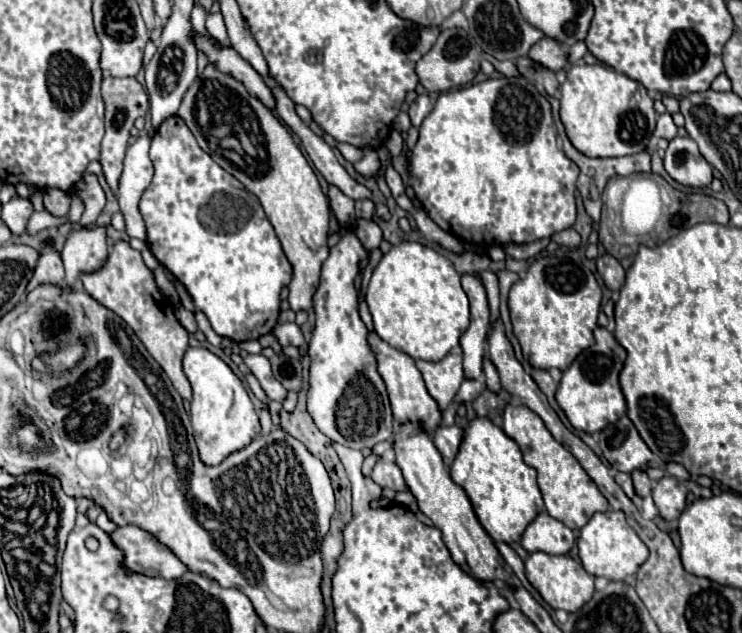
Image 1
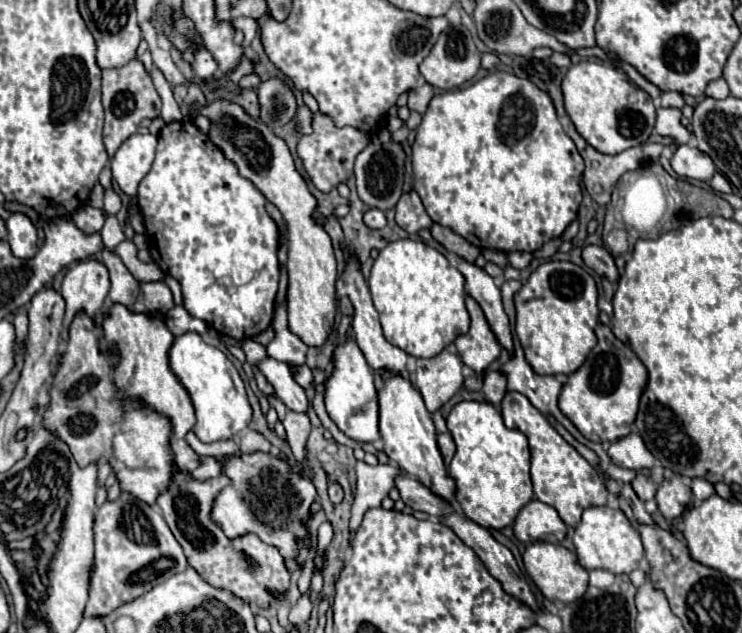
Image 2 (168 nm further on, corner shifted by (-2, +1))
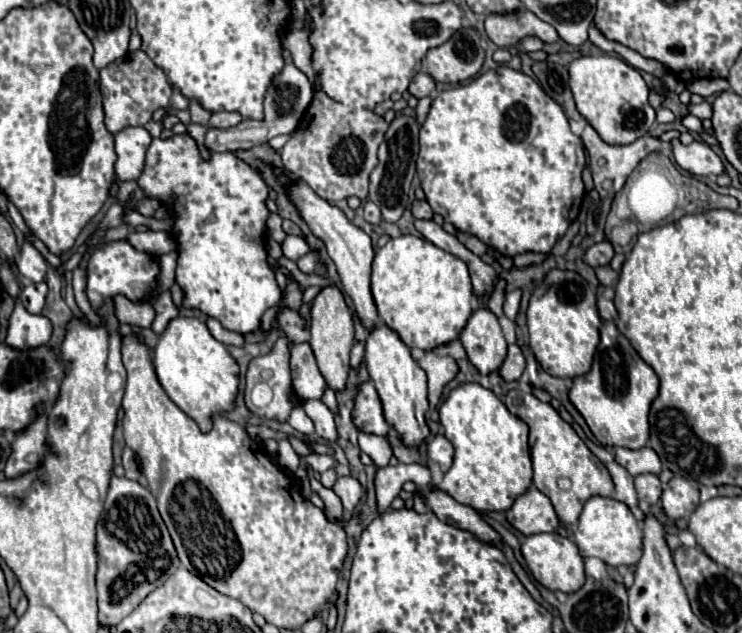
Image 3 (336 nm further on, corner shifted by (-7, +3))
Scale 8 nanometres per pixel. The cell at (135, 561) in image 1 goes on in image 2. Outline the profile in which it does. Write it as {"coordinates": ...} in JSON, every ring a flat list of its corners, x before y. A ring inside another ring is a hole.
{"coordinates":[[121,492,117,500,107,500,95,512,95,572,85,612,87,616,107,616,185,568,185,554,159,508,145,504,129,492]]}

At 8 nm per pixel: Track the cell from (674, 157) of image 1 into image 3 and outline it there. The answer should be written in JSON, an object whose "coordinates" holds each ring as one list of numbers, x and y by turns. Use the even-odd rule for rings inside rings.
{"coordinates":[[672,140,672,148,678,166,694,176,712,176,712,174,718,176,724,172,722,160,708,144,700,140,694,140,688,146,682,146,678,140]]}

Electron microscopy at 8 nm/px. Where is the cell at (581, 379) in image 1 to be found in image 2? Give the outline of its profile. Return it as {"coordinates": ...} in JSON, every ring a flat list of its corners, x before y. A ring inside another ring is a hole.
{"coordinates":[[599,324,595,336,597,346,591,350,585,364,567,378,559,396,559,408,587,440,615,442,617,438,631,434,639,398,647,386,647,368,629,346,615,338,609,326]]}

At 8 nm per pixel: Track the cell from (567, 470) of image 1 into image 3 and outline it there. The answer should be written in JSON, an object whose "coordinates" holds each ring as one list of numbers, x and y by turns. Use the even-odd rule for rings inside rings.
{"coordinates":[[520,388,510,390,506,394,504,404,514,416,518,416,528,424,530,436,536,438,534,444,530,446,532,466,534,466,534,486,552,500,554,510,562,524,570,524,570,526,578,524,578,516,588,498,612,496,614,484,604,464,588,450,588,446,580,440,574,428,566,424,550,404,540,402,532,392,524,392],[560,478,568,478,572,482,572,490,565,490,570,484]]}

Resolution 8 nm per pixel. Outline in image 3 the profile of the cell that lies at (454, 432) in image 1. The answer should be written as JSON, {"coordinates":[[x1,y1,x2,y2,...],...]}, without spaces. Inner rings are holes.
{"coordinates":[[442,434,434,436,428,442,428,456,440,464,442,472,448,472,452,466,452,458,454,458,454,446,450,444,450,440]]}

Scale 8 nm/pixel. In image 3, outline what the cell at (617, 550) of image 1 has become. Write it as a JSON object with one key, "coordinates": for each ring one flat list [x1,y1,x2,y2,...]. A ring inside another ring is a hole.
{"coordinates":[[594,496,584,504,574,540,584,558,594,556,614,568,634,566,642,558,642,530,638,526,638,520,632,516,632,512,624,502,618,502,614,498]]}

